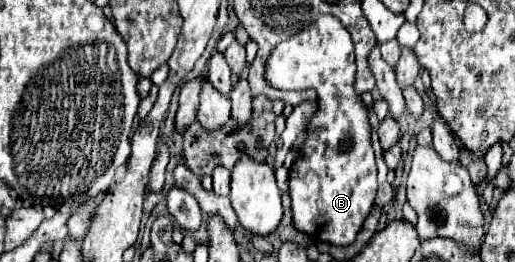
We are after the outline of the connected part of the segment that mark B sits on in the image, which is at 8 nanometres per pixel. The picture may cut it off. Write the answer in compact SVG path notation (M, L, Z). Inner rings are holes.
M319 16L299 34L279 42L265 62L265 80L279 90L317 90L317 112L289 172L293 226L333 246L353 244L377 194L377 164L367 106L355 90L355 46L335 16Z

